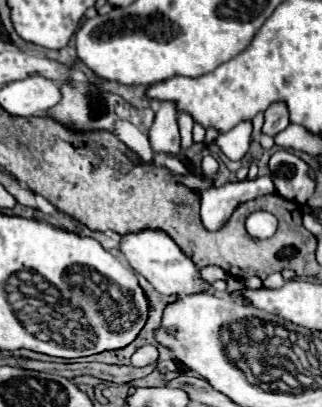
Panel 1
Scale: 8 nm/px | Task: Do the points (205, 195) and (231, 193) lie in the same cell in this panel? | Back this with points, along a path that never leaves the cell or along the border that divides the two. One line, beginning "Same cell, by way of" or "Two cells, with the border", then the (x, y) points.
Same cell, by way of (218, 196)

